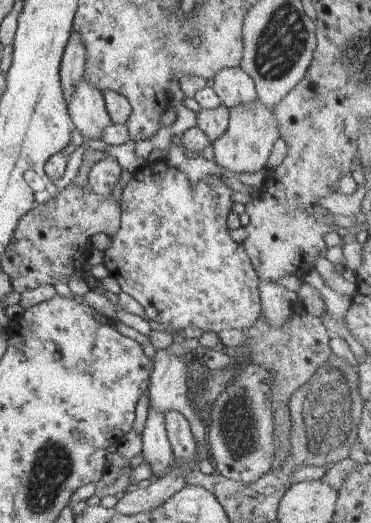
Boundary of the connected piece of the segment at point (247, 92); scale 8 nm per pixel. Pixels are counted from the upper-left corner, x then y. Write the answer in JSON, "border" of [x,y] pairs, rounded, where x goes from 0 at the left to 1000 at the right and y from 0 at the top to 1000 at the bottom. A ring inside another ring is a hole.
{"border":[[[652,128],[598,132],[577,145],[574,170],[593,180],[601,199],[615,207],[663,201],[695,191],[679,147]]]}

